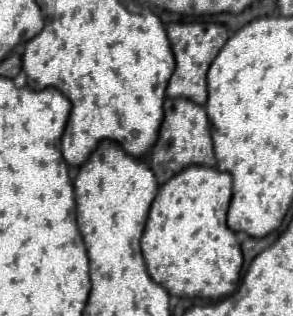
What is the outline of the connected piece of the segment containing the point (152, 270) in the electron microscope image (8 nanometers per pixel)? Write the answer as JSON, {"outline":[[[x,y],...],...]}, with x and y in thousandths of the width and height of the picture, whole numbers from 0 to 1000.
{"outline":[[[638,525],[543,595],[481,747],[481,797],[515,880],[584,937],[747,949],[809,918],[829,804],[768,703],[782,639],[788,551],[720,525]]]}

